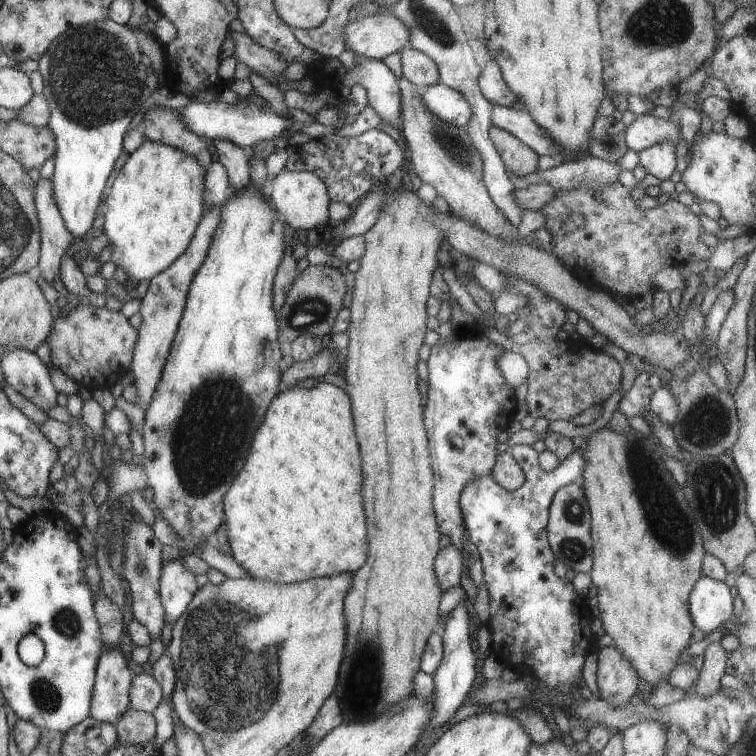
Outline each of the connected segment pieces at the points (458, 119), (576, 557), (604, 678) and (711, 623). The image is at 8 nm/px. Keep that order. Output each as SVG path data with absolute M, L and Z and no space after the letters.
M438 83L421 89L421 94L424 106L434 116L438 116L440 120L456 127L468 126L468 122L472 118L472 108L461 92Z
M570 482L562 486L554 495L549 505L548 536L555 558L560 560L567 569L572 568L577 573L590 574L592 570L592 536L590 536L590 508L583 486L579 482Z
M613 644L598 650L596 677L600 698L614 706L626 704L643 688L636 668L632 668Z
M700 577L688 600L694 626L707 635L728 622L734 616L734 591L724 581Z

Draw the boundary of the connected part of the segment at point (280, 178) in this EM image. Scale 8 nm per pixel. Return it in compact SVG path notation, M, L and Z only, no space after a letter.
M286 168L277 172L272 182L269 201L278 212L280 220L296 230L312 230L318 226L326 226L330 221L328 190L324 181L310 171L290 171Z

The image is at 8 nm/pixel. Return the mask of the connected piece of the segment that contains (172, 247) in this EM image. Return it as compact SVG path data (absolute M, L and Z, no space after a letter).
M147 138L130 153L112 184L110 194L106 197L103 222L103 238L112 247L109 260L118 268L122 268L126 277L136 280L137 283L152 280L156 274L166 270L178 256L186 252L203 217L205 176L206 168L204 164L200 164L200 160L196 160L196 156L188 156L188 152L182 152L180 148L174 148L170 144Z

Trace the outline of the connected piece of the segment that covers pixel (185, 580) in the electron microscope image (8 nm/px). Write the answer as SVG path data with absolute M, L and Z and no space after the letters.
M172 556L170 561L164 561L162 574L160 574L160 594L164 608L165 622L173 625L182 616L182 612L186 610L186 606L190 604L190 600L192 600L198 589L196 576L183 565L182 556Z

